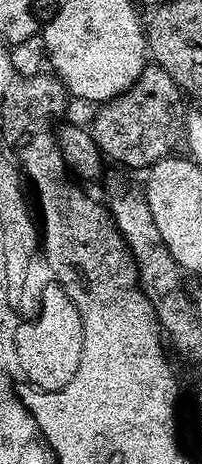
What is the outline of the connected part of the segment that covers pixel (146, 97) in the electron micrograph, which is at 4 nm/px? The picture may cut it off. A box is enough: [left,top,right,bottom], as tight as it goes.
[90,64,186,168]

